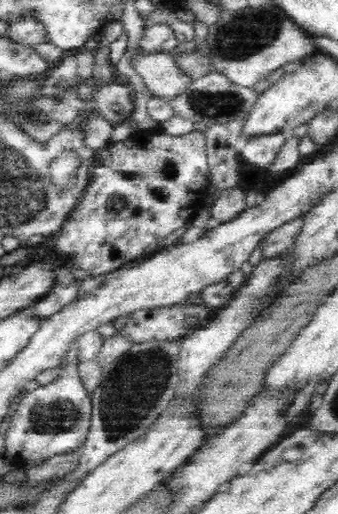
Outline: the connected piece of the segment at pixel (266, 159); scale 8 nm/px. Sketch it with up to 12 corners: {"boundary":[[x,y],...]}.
{"boundary":[[282,133],[242,144],[246,166],[269,170],[277,159]]}

